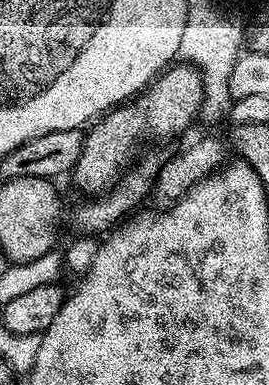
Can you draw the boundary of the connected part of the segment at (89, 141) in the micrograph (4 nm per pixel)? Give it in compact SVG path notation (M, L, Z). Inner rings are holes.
M172 63L138 96L132 96L130 100L112 108L86 129L81 158L73 169L76 186L87 198L99 198L112 191L124 173L136 163L135 155L139 152L142 140L155 140L158 136L163 140L171 140L181 135L194 120L198 121L202 110L202 74L194 64Z

